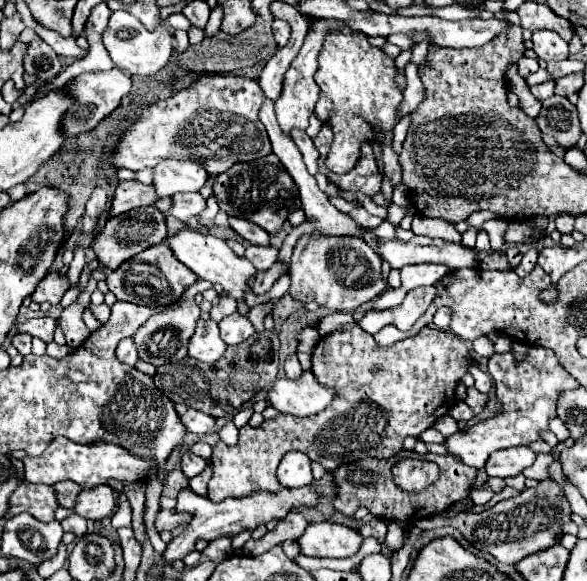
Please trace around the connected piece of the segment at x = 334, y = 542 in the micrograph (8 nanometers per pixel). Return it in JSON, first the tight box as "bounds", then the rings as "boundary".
{"bounds":[297,523,363,557],"boundary":[[[311,523],[297,545],[309,557],[349,557],[359,551],[363,537],[345,525]]]}

